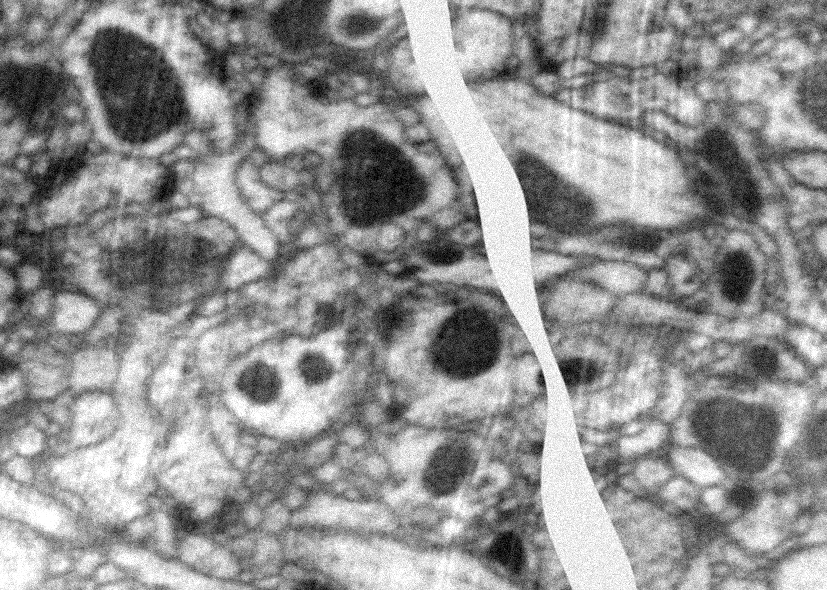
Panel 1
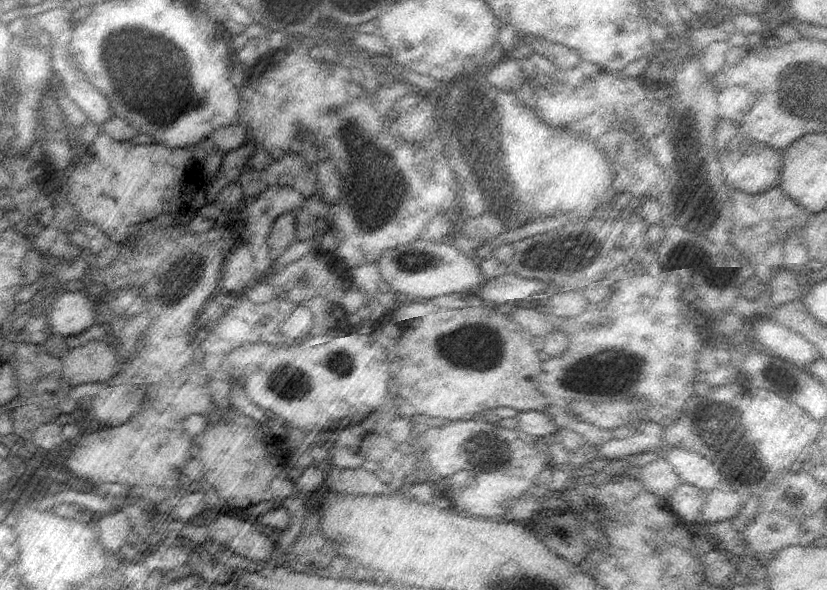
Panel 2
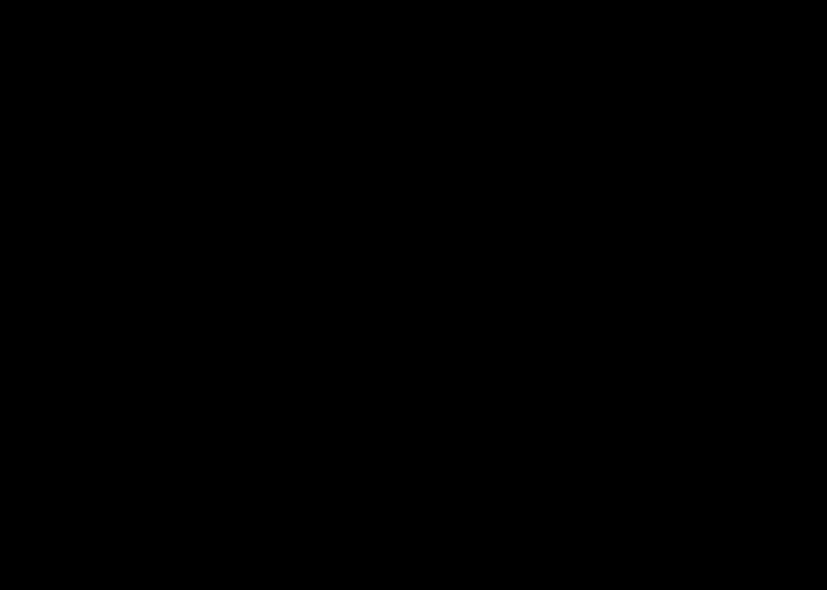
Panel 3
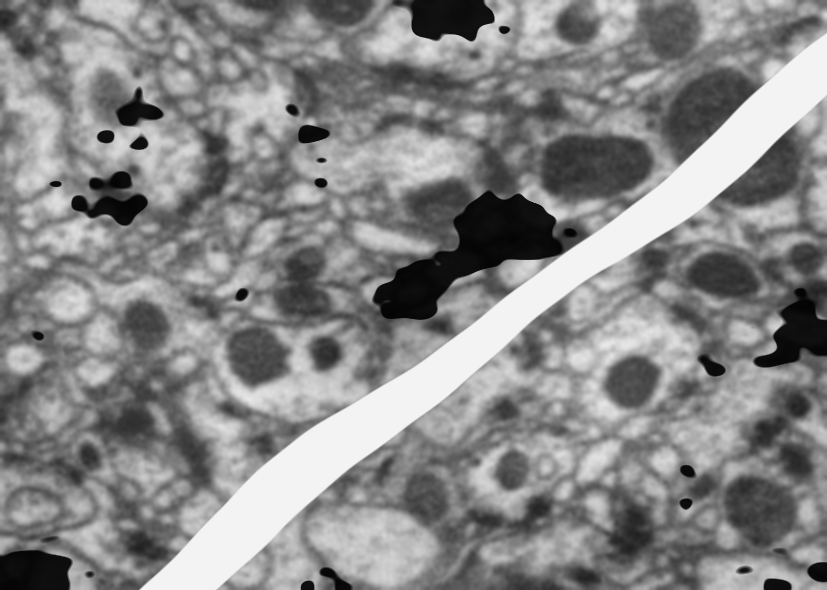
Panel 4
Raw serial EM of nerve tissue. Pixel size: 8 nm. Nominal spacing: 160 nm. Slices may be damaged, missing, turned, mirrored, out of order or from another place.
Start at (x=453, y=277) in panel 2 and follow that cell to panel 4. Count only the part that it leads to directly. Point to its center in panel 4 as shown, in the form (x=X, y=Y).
(x=376, y=239)

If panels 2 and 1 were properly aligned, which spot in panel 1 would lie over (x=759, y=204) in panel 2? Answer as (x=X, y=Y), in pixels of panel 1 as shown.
(x=811, y=203)

